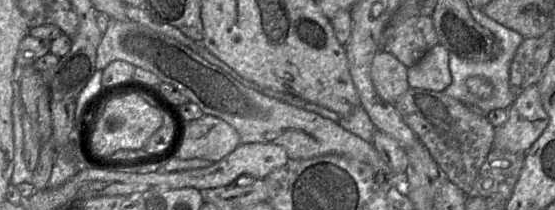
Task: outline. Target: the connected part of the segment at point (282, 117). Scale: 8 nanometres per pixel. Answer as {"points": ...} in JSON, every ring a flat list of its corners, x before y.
{"points":[[109,19,108,28,103,33,101,43,98,46,97,70,104,70,110,63,117,60,126,61,136,67,151,71,162,82,173,85,186,95,190,102,198,105,204,115,217,117,232,126,238,132,241,144,262,143,282,146,290,160,306,160,324,155,340,155,366,163,378,170,378,172,393,174,388,164,380,157,371,143,345,130,338,123,314,112,297,108,247,88,221,68,210,64,185,45,132,20,119,21]]}

